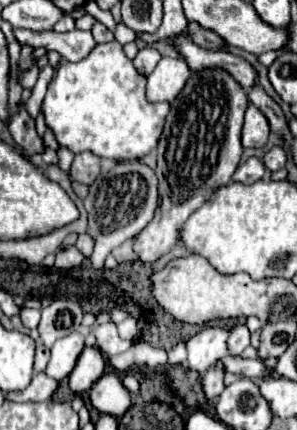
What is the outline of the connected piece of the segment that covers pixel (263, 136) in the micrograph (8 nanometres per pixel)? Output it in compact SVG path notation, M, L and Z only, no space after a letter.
M250 104L244 118L244 130L242 130L242 146L244 148L262 148L268 142L270 136L270 124L264 118L264 114Z

